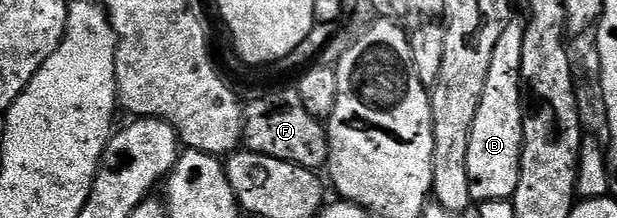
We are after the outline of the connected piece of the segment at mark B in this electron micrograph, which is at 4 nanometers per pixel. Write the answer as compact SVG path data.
M517 19L504 27L504 35L492 51L492 67L488 67L488 83L484 83L484 99L480 99L480 111L476 111L476 123L472 123L472 135L468 143L468 179L471 202L511 200L520 183L522 162L522 80L520 79L520 55L524 47L524 25Z

